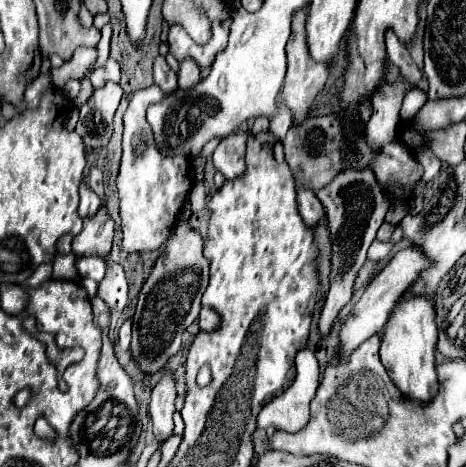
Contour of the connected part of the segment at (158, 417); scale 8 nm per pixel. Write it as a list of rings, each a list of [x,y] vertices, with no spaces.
[[[166,371],[162,375],[162,379],[156,383],[156,387],[152,389],[152,397],[150,397],[150,405],[148,405],[148,415],[152,421],[154,437],[160,443],[172,435],[174,403],[176,403],[176,383],[172,377],[172,371]]]

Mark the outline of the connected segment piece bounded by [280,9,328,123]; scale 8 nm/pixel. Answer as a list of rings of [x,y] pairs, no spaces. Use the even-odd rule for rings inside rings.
[[[300,9],[294,13],[294,19],[292,19],[292,33],[290,33],[290,39],[288,39],[288,45],[286,45],[286,55],[288,55],[288,71],[286,71],[286,81],[284,81],[284,87],[280,91],[280,101],[292,111],[294,119],[300,123],[304,121],[304,117],[308,115],[308,107],[312,105],[314,97],[318,95],[318,91],[324,87],[326,83],[326,77],[328,77],[328,67],[326,63],[318,63],[310,57],[310,51],[308,51],[308,41],[306,41],[306,15],[308,11],[306,9]]]

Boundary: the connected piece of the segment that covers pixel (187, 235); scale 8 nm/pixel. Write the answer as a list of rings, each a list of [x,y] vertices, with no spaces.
[[[180,221],[140,291],[136,313],[132,317],[130,353],[144,375],[158,373],[166,361],[180,351],[182,333],[198,317],[200,297],[208,285],[208,259],[204,259],[202,249],[204,239],[200,233],[190,229],[188,221]]]

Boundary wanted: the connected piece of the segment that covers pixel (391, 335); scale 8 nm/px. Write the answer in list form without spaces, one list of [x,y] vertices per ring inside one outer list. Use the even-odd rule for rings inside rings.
[[[404,295],[400,303],[392,309],[380,345],[380,359],[386,367],[390,379],[400,389],[402,395],[428,403],[438,393],[434,351],[438,341],[438,327],[434,319],[434,303],[426,295]]]

